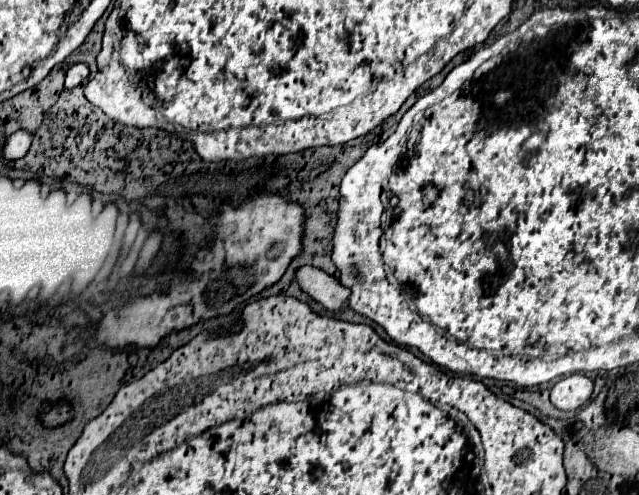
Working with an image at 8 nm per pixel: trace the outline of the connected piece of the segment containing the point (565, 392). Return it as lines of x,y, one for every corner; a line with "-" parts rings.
572,374
554,384
550,400
560,410
578,410
584,406
594,390
594,382
584,374

